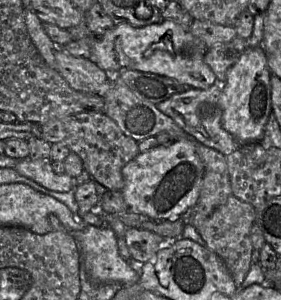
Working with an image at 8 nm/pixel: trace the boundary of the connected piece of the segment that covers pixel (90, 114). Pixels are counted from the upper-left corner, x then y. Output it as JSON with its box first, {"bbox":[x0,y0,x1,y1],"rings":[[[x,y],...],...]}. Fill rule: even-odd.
{"bbox":[32,111,140,191],"rings":[[[93,111],[75,113],[43,124],[35,124],[32,131],[34,137],[50,144],[61,143],[67,146],[82,159],[84,171],[107,190],[122,191],[124,188],[122,169],[140,153],[138,142],[126,136],[105,113]]]}

